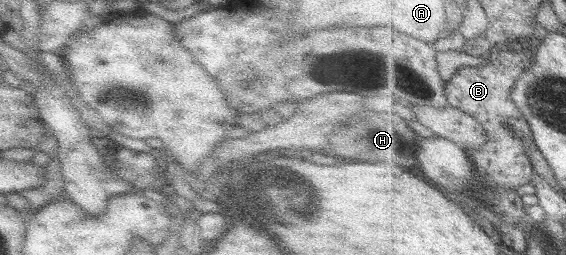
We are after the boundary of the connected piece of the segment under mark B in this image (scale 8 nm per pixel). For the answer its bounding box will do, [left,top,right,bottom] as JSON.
[447,50,536,190]

